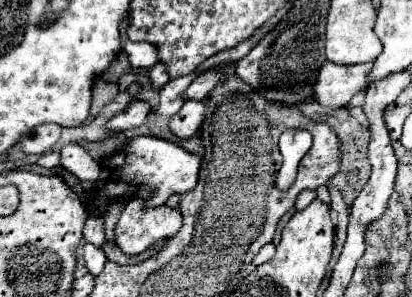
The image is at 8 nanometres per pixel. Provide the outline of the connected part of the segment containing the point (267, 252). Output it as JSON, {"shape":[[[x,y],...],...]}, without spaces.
{"shape":[[[267,244],[267,246],[263,246],[263,248],[257,252],[257,256],[253,258],[253,264],[255,264],[255,266],[265,264],[265,262],[269,262],[269,260],[273,258],[273,254],[275,254],[275,246],[273,246],[273,244]]]}

